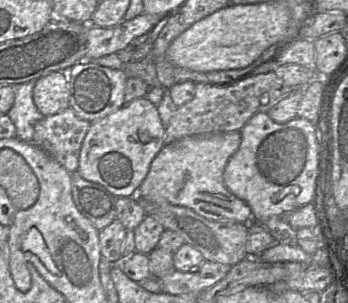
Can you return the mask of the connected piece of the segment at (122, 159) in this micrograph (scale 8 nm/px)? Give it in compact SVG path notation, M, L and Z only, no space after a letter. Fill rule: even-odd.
M146 97L137 98L91 122L81 146L77 170L84 179L102 185L116 198L134 197L147 176L153 159L164 146L165 126L157 107ZM141 130L150 134L149 142L140 140Z

